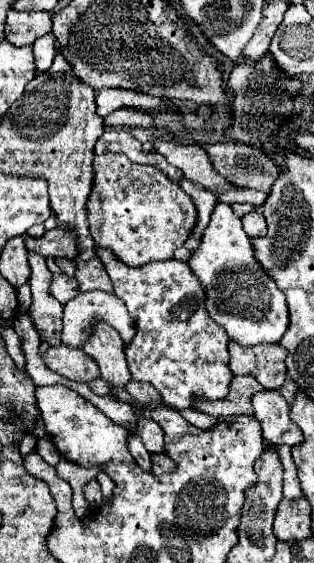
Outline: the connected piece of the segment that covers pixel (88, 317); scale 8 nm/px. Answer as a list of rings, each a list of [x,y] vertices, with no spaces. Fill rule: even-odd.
[[[80,292],[76,298],[72,298],[68,304],[64,304],[64,316],[62,316],[62,342],[70,348],[82,348],[86,344],[86,338],[90,338],[96,322],[110,324],[120,338],[128,344],[134,336],[134,322],[124,306],[124,302],[110,292]]]

